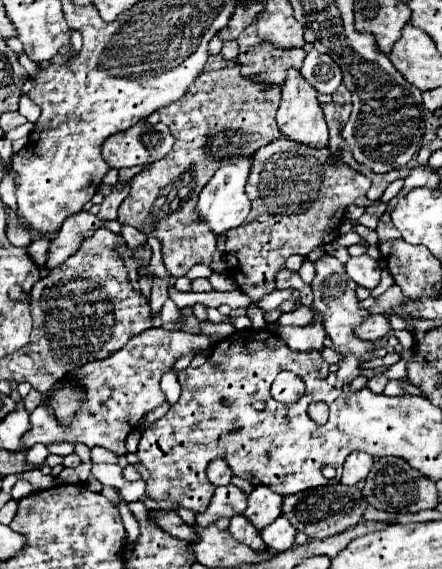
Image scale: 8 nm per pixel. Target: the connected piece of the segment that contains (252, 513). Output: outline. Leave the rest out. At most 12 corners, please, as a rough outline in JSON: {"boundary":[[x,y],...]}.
{"boundary":[[259,484],[245,516],[263,528],[281,514],[283,498]]}

